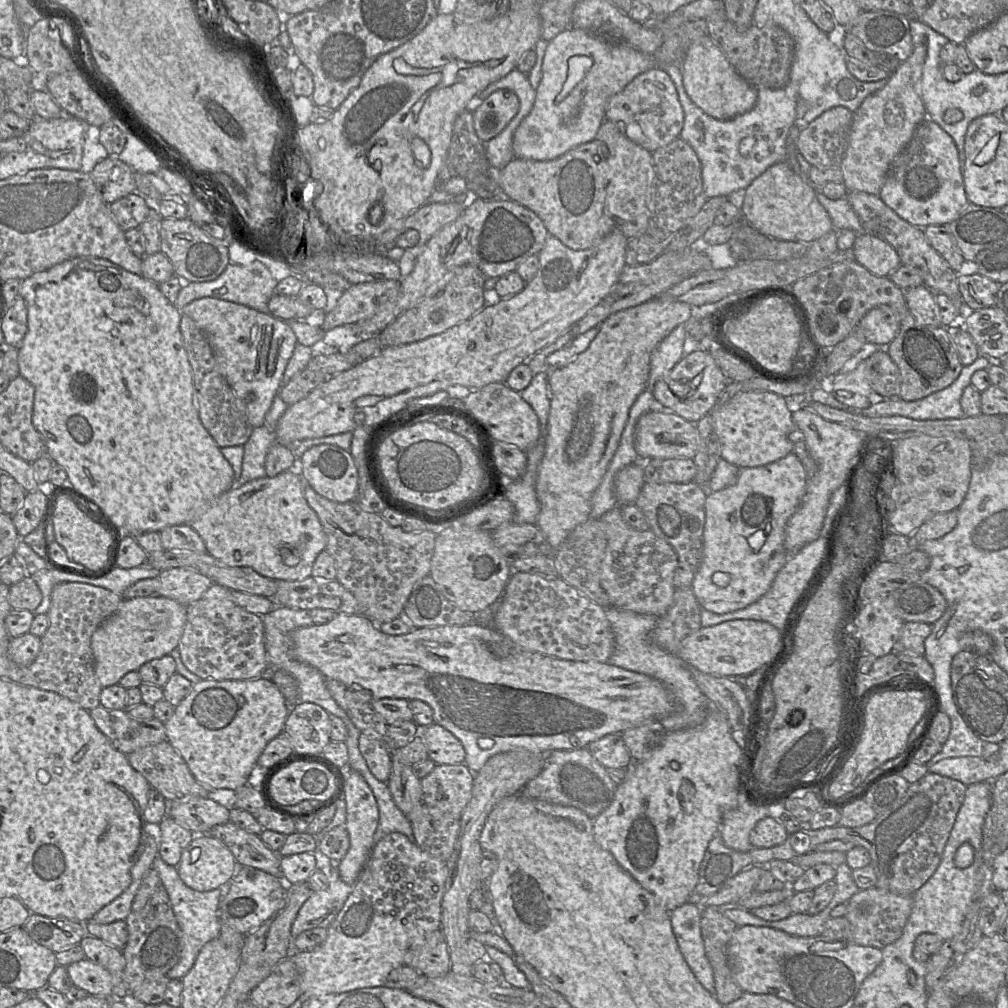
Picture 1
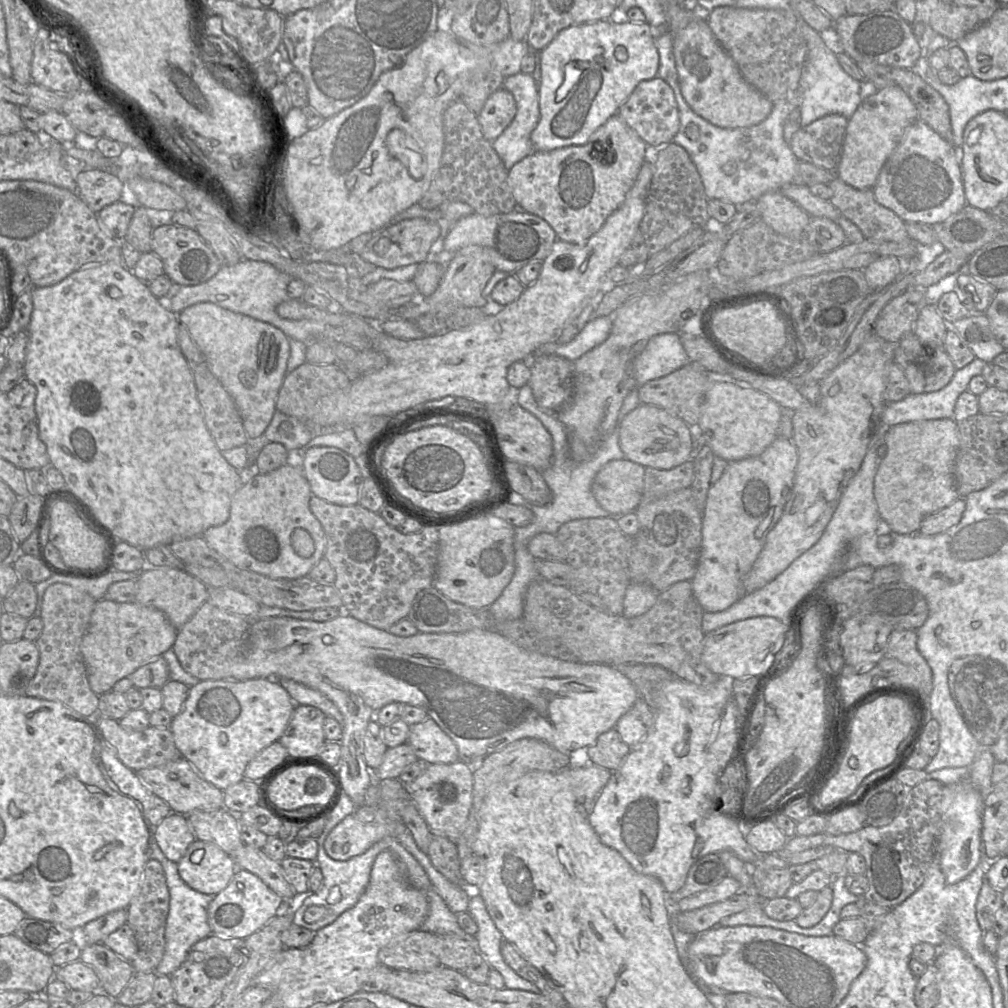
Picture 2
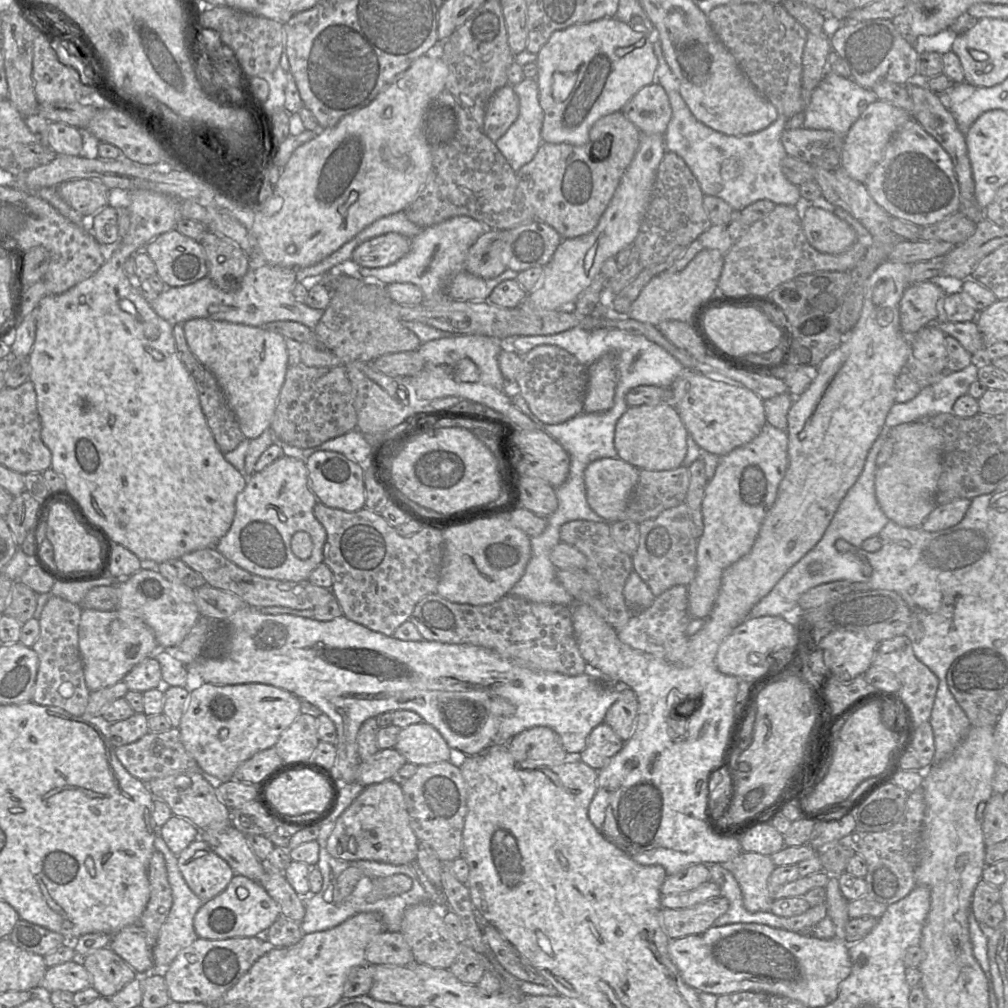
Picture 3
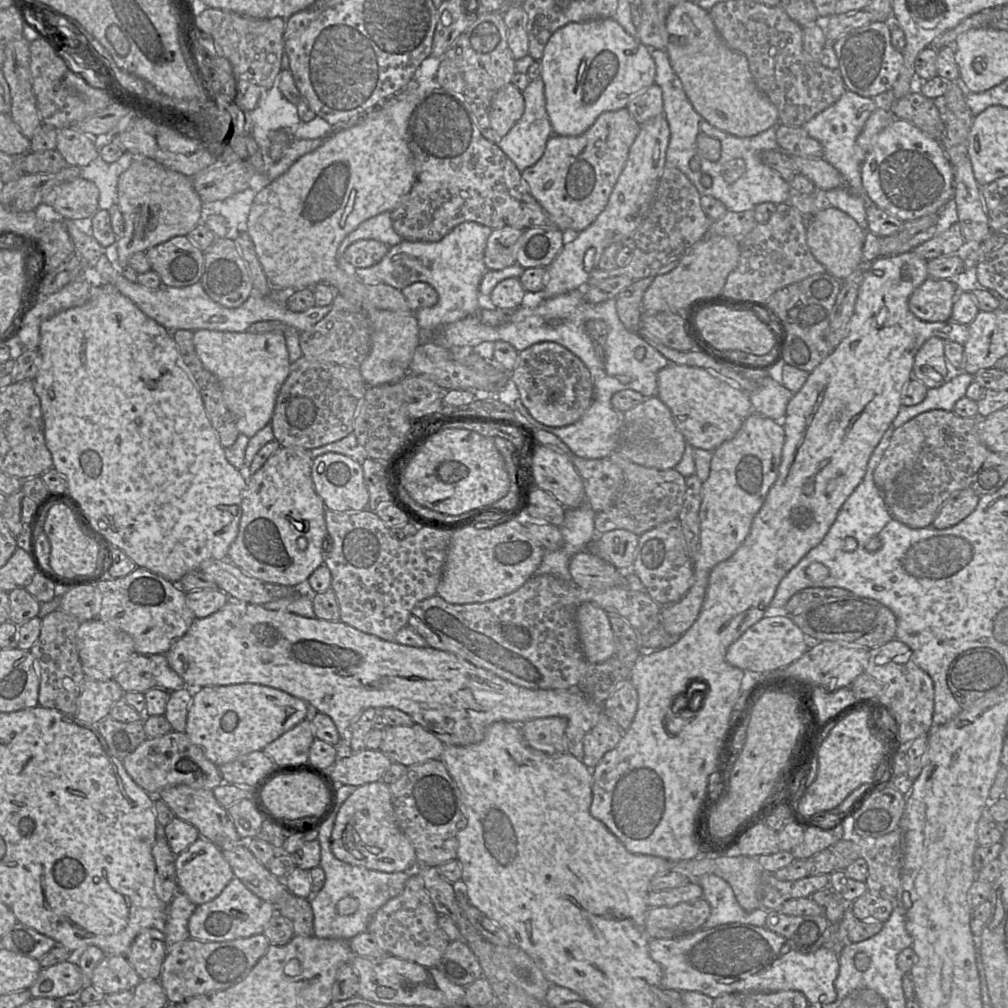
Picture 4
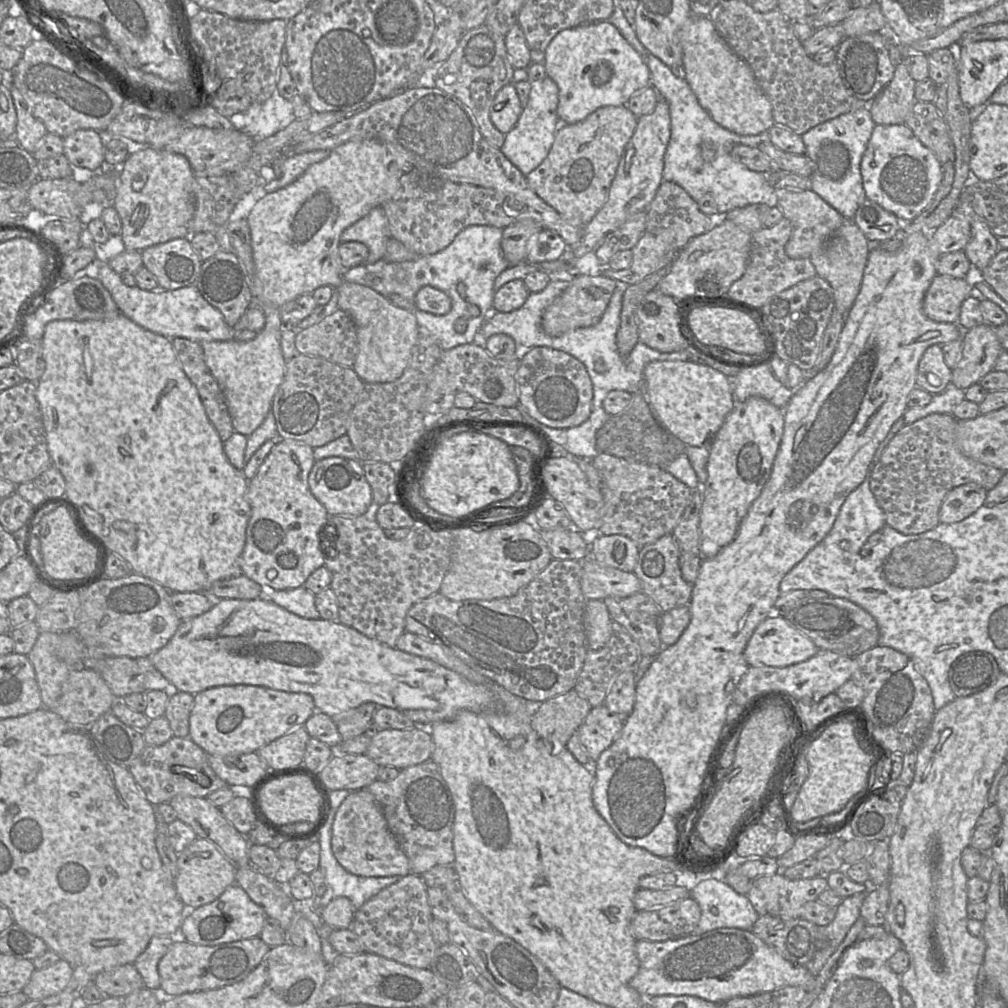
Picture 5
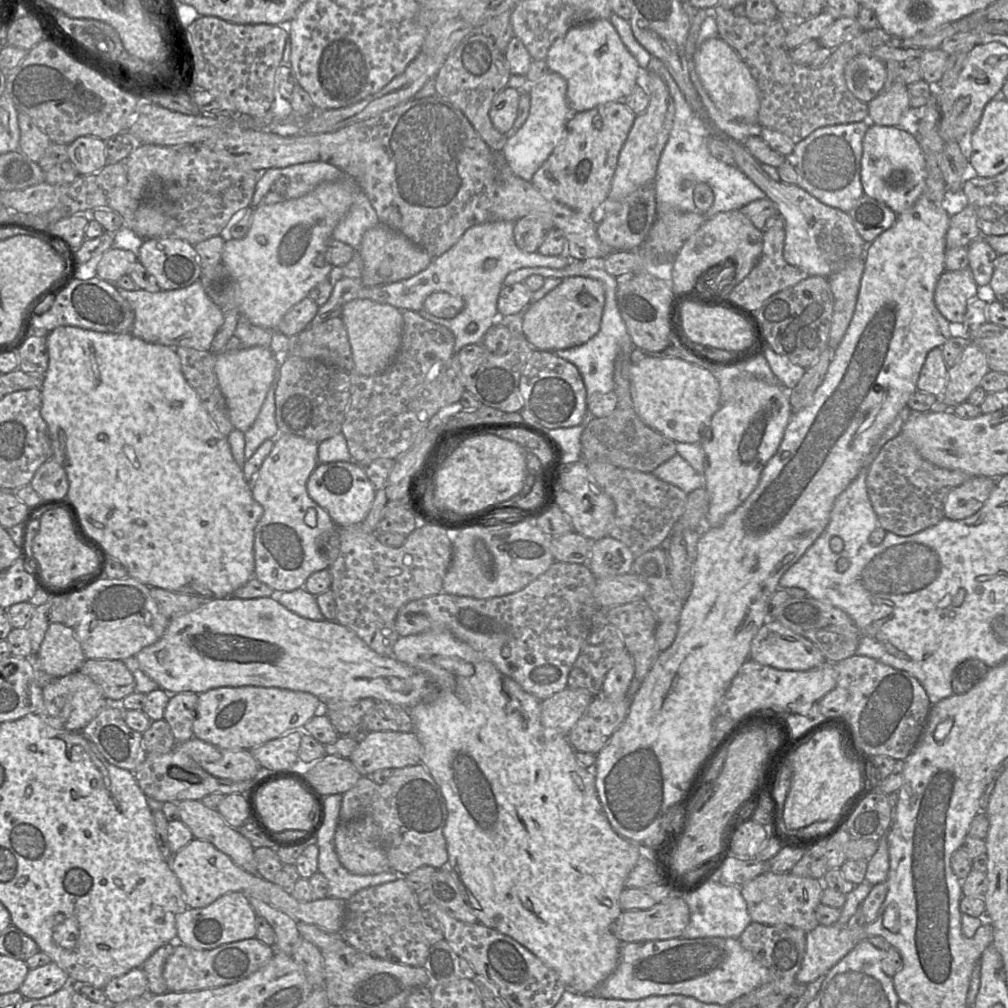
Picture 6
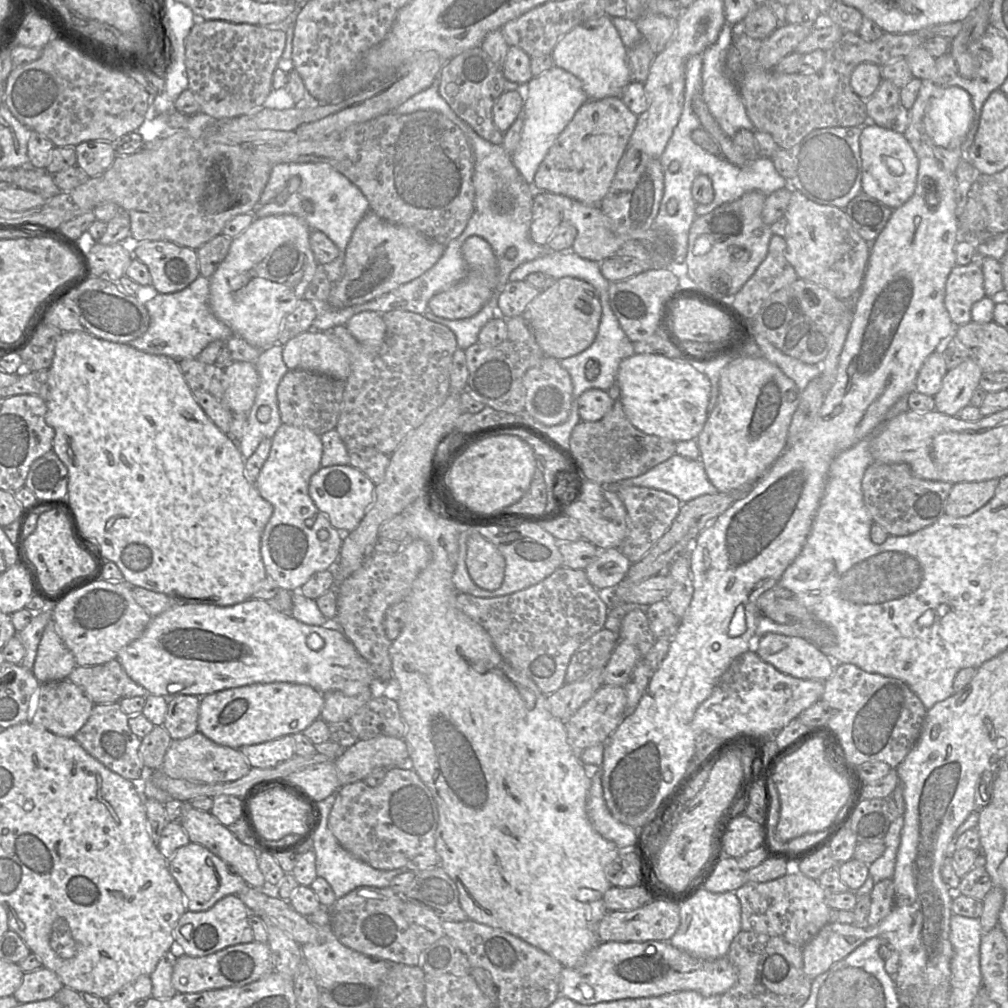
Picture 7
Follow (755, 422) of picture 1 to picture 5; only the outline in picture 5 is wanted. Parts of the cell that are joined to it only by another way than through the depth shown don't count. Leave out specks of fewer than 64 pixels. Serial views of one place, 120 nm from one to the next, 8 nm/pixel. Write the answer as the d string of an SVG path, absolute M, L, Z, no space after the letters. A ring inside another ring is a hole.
M686 360L647 364L644 394L663 429L689 446L707 446L736 406L729 377L703 364Z

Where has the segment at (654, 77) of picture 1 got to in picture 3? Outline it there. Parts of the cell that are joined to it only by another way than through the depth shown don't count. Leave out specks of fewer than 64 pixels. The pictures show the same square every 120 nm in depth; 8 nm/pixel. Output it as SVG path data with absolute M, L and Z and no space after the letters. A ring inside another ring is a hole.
M657 82L641 88L622 112L642 134L664 135L672 117L668 95Z

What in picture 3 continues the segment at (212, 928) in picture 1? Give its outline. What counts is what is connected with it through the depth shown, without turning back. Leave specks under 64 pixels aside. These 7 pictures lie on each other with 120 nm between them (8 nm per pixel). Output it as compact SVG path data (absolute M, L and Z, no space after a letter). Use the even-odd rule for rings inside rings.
M160 834L157 835L154 844L155 850L161 852L164 856L168 881L172 889L172 907L166 921L160 929L158 940L153 948L155 968L156 970L164 970L173 962L181 950L190 946L198 939L199 936L194 928L194 918L206 901L200 899L189 888L179 870L177 855L171 852Z

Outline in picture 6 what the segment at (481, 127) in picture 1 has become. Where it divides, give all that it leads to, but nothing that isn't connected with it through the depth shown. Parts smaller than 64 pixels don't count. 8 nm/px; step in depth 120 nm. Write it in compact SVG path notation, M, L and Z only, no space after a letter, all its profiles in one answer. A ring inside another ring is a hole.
M508 86L493 100L489 113L491 122L499 132L505 135L511 134L518 116L520 91Z

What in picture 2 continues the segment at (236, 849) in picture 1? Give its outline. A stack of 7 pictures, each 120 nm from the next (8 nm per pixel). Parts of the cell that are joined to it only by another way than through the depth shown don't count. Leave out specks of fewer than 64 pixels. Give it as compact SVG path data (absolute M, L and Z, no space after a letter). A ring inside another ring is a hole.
M242 844L230 855L238 868L257 875L271 890L281 896L285 902L291 903L296 892L284 874L281 864L269 858L263 849Z

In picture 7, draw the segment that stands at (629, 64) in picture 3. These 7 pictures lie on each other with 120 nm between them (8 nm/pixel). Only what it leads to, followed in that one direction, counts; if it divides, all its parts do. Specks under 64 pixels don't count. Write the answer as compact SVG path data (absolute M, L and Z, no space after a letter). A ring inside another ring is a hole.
M604 15L574 27L558 41L551 55L554 66L566 70L581 81L589 100L601 100L620 97L632 81L627 51L611 17Z

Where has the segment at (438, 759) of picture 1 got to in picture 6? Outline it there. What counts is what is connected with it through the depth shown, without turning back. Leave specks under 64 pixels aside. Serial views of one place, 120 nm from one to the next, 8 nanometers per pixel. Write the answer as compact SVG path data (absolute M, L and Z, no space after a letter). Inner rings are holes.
M414 731L370 732L349 759L362 776L383 769L398 769L422 764L423 747Z

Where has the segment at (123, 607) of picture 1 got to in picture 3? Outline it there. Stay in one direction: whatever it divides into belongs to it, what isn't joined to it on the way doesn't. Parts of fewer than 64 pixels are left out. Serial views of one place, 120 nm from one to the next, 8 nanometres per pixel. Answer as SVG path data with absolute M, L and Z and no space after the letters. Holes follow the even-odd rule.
M83 609L79 624L79 650L90 692L122 681L134 666L153 656L158 649L153 630L130 610Z

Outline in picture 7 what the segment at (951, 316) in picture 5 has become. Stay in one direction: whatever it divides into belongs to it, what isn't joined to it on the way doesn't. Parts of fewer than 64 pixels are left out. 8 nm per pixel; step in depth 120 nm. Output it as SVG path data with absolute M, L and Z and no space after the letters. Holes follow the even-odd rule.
M976 258L964 266L955 265L953 267L946 281L944 305L954 326L961 326L971 322L972 305L985 296L984 277L980 258Z

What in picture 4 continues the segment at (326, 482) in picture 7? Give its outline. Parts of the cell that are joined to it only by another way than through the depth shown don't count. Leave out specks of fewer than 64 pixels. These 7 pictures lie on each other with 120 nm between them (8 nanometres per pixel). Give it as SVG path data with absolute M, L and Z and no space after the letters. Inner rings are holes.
M326 453L316 457L311 466L314 490L325 507L334 512L359 512L368 508L369 492L364 481L362 465L337 453Z

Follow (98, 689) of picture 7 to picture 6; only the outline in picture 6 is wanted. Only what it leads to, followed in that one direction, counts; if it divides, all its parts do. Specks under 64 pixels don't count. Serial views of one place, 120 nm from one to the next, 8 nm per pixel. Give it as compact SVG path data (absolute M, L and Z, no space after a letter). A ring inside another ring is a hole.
M86 659L78 671L89 676L102 688L109 704L120 704L125 697L135 692L136 680L121 660Z

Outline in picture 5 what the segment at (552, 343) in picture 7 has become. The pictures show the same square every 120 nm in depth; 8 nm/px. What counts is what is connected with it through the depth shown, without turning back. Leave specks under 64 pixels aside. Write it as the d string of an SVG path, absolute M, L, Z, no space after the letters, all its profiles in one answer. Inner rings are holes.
M575 275L565 291L544 311L543 330L551 337L559 337L568 331L595 325L604 314L616 288L616 280L603 275Z

